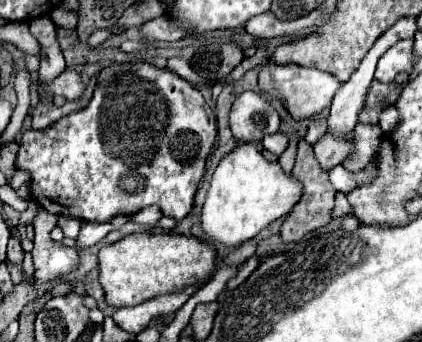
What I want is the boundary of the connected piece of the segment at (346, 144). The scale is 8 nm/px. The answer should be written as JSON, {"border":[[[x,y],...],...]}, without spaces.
{"border":[[[326,132],[316,144],[314,154],[324,168],[334,168],[348,160],[354,154],[354,132],[348,132],[344,136],[336,136],[332,132]]]}

